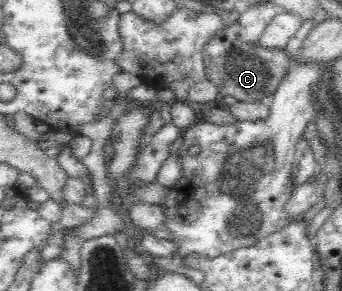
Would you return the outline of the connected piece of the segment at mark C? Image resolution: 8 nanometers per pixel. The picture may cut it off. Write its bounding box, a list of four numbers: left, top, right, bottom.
[204,27,290,100]

